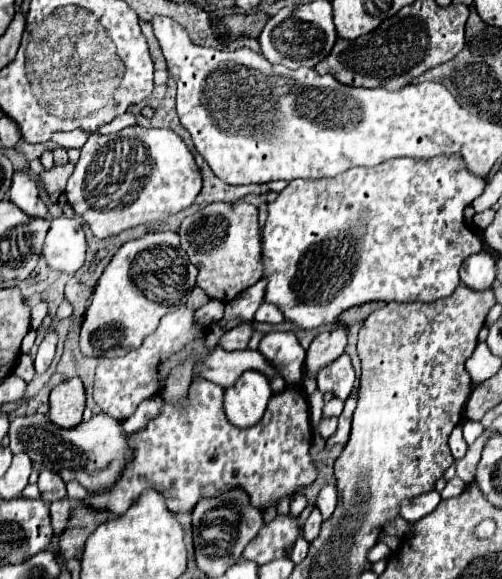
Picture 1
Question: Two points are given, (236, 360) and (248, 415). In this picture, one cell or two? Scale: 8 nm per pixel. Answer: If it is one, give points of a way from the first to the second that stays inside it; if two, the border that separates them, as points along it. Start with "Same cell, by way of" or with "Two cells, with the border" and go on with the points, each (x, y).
Two cells, with the border (224, 390), (232, 387), (244, 372), (250, 370), (260, 371), (260, 374), (264, 374), (266, 378), (269, 378)

